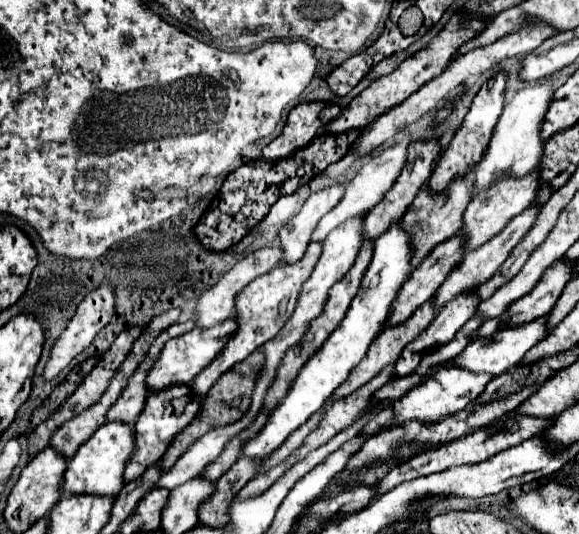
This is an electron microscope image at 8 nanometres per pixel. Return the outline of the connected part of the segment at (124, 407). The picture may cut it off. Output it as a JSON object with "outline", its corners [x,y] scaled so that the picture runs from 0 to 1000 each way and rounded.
{"outline":[[[323,601],[323,605],[302,605],[295,609],[292,616],[285,616],[261,646],[254,669],[240,680],[240,687],[233,691],[233,699],[226,702],[226,713],[219,717],[219,728],[212,728],[209,743],[202,747],[202,755],[188,766],[185,773],[185,792],[192,788],[212,788],[216,796],[230,796],[240,781],[240,773],[247,770],[247,758],[250,758],[250,747],[254,747],[254,725],[250,725],[250,706],[254,706],[254,695],[261,691],[261,684],[271,676],[282,646],[288,635],[299,635],[299,631],[309,631],[323,620],[330,620],[337,612],[337,601]]]}

